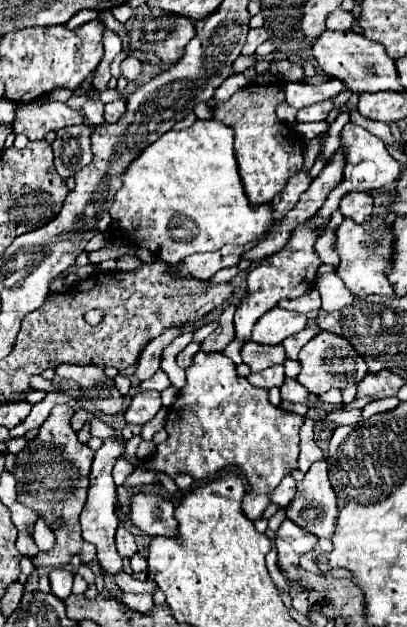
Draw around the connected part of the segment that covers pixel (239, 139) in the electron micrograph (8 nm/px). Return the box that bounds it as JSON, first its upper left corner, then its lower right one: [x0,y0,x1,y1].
[213,84,303,206]

